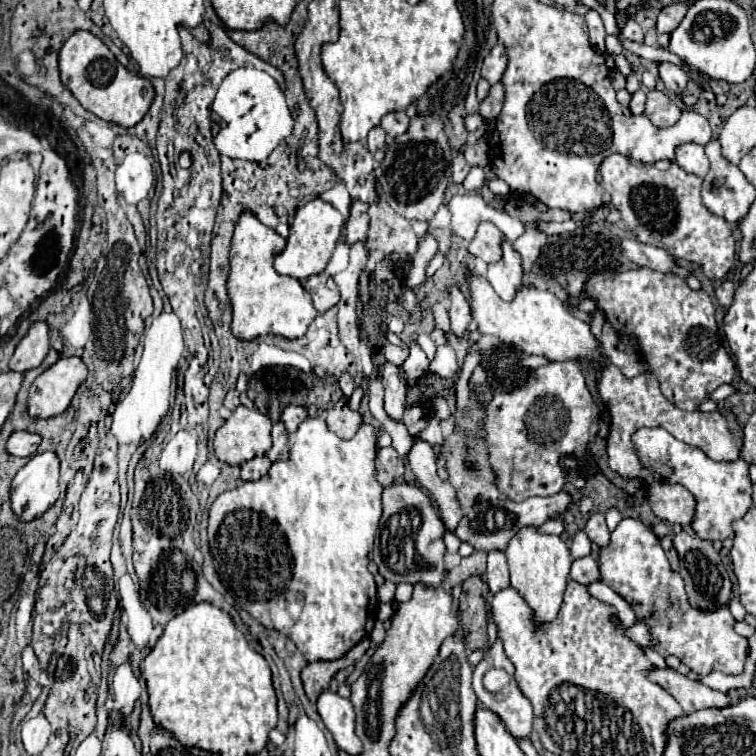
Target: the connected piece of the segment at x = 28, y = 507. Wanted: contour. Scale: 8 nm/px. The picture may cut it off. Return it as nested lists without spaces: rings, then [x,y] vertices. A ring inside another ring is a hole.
[[[54,452],[30,456],[28,464],[16,474],[10,488],[12,512],[22,522],[40,518],[58,500],[60,462]]]

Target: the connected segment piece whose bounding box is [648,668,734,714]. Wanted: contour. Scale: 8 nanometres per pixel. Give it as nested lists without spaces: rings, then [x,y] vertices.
[[[654,668],[652,672],[648,672],[648,678],[666,688],[680,702],[684,714],[698,712],[702,708],[726,708],[726,704],[734,704],[734,700],[728,694],[706,688],[696,680],[688,680],[672,668]]]

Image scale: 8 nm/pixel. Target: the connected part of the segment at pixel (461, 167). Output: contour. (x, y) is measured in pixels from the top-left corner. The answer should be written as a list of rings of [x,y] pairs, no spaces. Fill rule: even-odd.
[[[462,152],[454,158],[454,162],[452,162],[452,182],[454,184],[462,184],[464,182],[464,178],[466,178],[466,174],[468,174],[468,170],[470,170],[470,166],[464,162],[464,156],[462,156]]]

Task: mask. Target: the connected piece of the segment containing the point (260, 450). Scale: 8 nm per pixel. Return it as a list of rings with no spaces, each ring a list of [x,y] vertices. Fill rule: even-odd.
[[[238,406],[216,432],[214,450],[218,460],[234,466],[264,456],[272,446],[270,428],[272,422],[266,414],[256,408]]]

